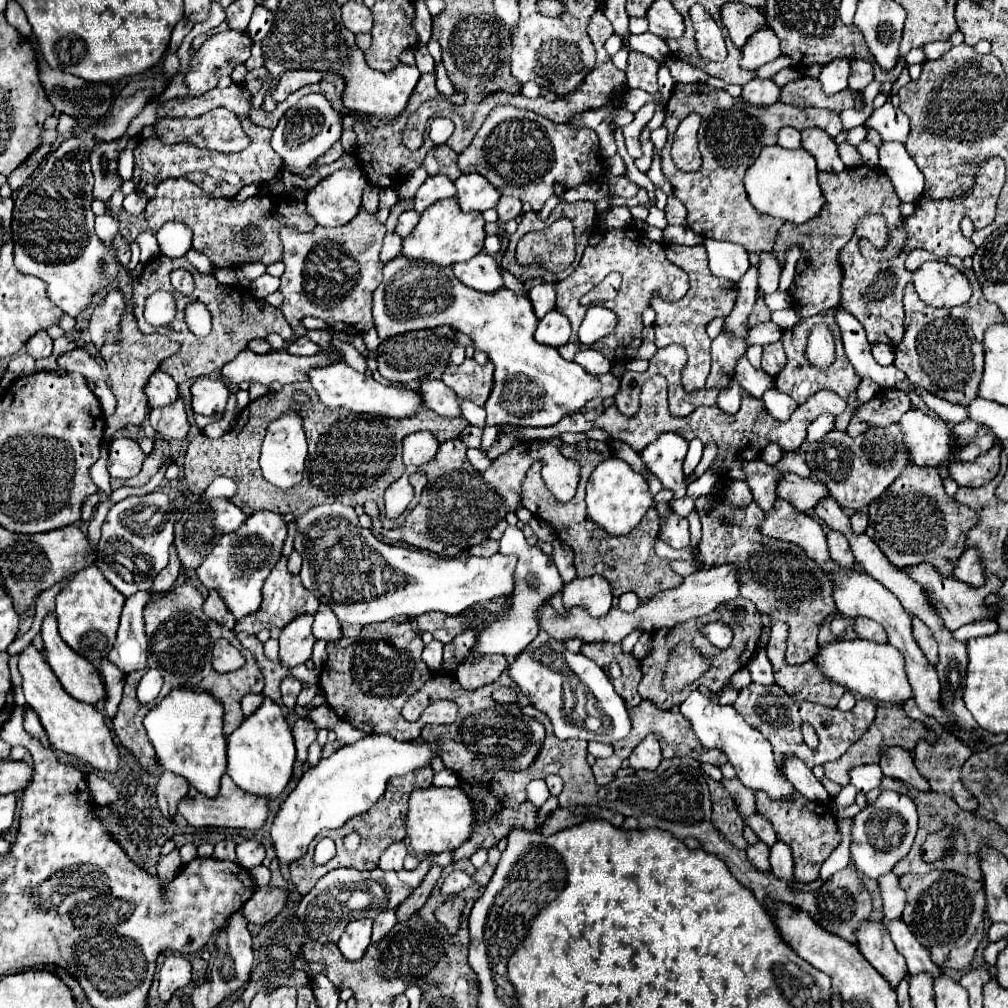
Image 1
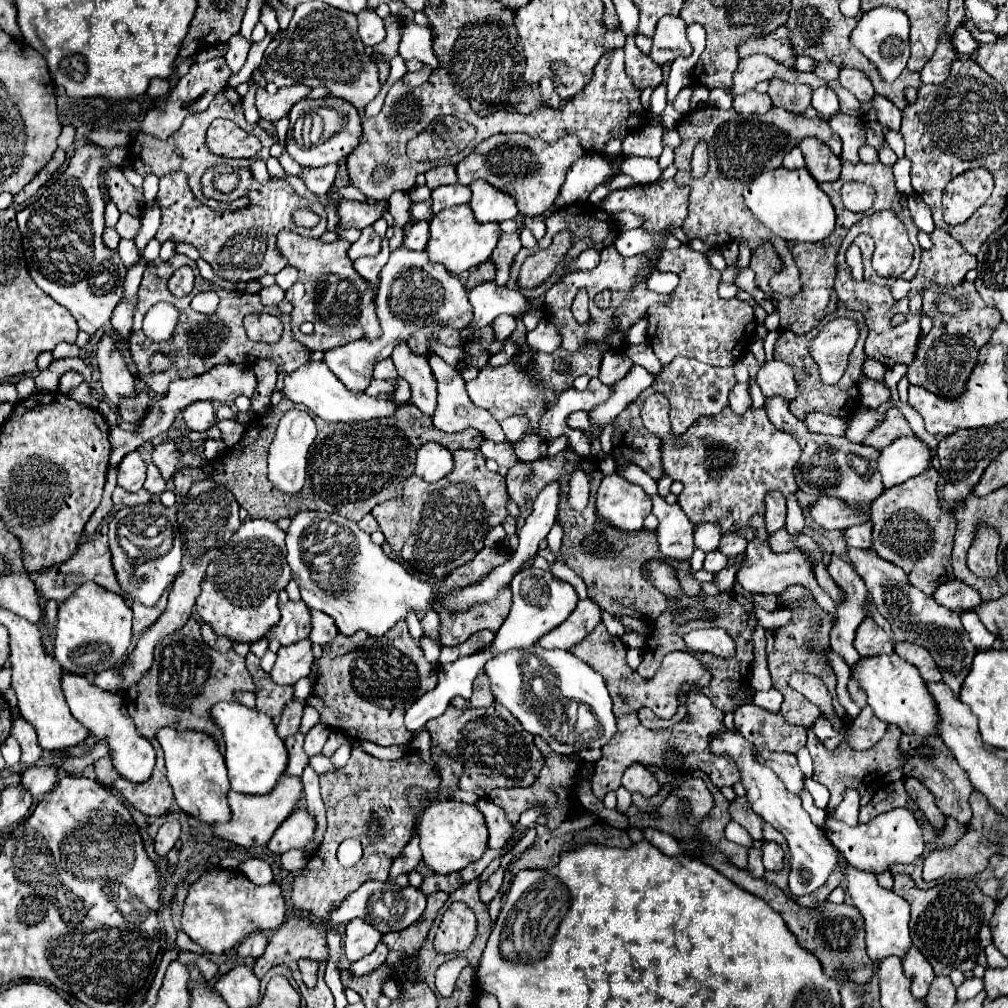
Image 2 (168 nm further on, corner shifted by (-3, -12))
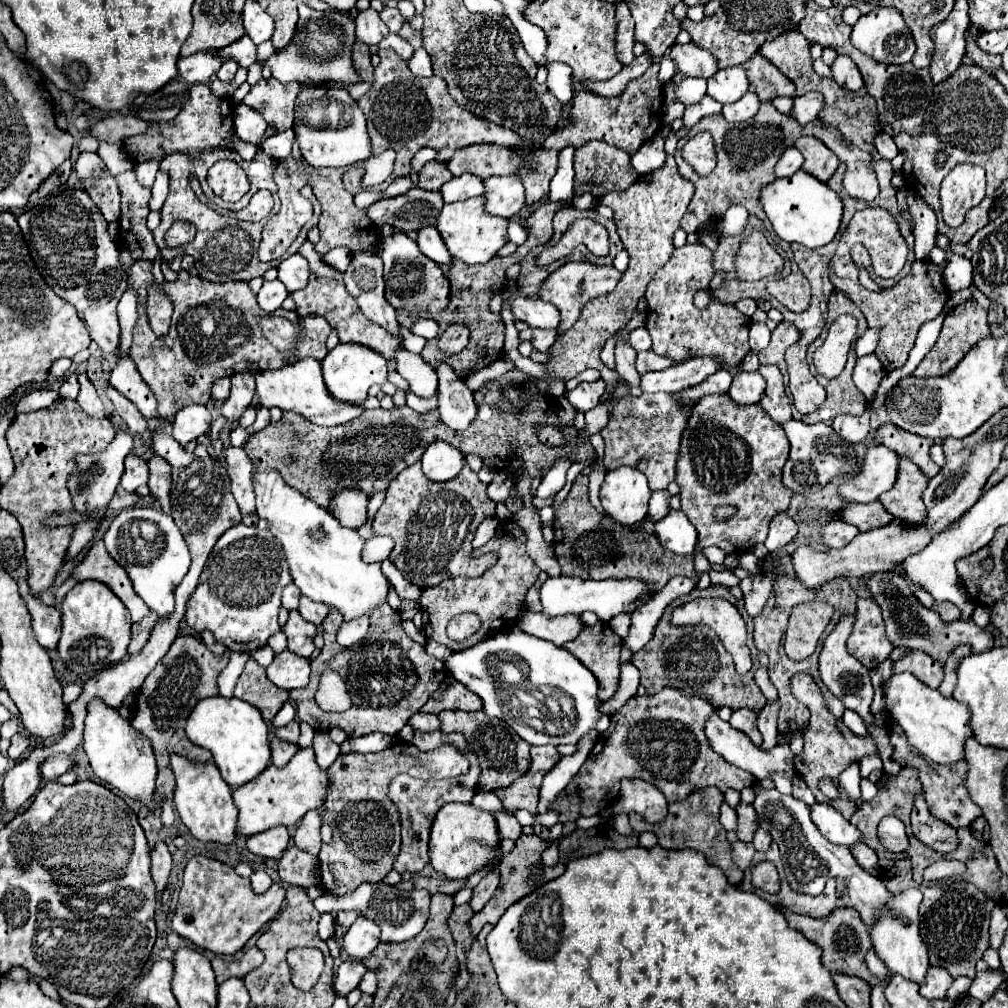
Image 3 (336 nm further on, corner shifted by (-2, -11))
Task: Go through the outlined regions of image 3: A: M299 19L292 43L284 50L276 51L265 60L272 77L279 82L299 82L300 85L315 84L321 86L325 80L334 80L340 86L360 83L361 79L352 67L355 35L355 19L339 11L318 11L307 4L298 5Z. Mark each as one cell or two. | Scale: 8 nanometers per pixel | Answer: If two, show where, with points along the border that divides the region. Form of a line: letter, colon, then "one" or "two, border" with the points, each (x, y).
A: one

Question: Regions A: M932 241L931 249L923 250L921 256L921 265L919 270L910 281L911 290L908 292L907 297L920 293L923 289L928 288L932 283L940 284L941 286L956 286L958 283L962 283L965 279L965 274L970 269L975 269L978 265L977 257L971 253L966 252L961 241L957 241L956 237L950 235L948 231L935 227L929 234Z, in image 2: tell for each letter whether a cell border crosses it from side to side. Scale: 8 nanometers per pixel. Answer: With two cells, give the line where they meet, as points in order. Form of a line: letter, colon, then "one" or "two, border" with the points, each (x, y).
A: one

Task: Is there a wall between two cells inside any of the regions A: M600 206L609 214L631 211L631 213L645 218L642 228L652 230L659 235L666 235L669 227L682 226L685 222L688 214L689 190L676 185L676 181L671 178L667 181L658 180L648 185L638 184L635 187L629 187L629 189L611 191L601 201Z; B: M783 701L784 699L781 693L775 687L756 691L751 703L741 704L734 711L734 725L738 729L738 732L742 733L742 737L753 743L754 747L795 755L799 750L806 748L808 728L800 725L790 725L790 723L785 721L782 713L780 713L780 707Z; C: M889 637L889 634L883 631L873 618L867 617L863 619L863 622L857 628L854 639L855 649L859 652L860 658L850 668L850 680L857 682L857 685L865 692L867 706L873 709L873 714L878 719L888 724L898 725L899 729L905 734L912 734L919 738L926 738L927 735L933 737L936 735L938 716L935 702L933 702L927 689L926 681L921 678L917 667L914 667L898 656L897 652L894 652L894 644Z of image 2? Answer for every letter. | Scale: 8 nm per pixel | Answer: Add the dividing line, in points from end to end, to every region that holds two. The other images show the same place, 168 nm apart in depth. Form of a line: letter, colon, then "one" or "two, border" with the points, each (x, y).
A: one
B: two, border (751, 702), (768, 711), (779, 710)
C: two, border (893, 652), (876, 654), (860, 657)

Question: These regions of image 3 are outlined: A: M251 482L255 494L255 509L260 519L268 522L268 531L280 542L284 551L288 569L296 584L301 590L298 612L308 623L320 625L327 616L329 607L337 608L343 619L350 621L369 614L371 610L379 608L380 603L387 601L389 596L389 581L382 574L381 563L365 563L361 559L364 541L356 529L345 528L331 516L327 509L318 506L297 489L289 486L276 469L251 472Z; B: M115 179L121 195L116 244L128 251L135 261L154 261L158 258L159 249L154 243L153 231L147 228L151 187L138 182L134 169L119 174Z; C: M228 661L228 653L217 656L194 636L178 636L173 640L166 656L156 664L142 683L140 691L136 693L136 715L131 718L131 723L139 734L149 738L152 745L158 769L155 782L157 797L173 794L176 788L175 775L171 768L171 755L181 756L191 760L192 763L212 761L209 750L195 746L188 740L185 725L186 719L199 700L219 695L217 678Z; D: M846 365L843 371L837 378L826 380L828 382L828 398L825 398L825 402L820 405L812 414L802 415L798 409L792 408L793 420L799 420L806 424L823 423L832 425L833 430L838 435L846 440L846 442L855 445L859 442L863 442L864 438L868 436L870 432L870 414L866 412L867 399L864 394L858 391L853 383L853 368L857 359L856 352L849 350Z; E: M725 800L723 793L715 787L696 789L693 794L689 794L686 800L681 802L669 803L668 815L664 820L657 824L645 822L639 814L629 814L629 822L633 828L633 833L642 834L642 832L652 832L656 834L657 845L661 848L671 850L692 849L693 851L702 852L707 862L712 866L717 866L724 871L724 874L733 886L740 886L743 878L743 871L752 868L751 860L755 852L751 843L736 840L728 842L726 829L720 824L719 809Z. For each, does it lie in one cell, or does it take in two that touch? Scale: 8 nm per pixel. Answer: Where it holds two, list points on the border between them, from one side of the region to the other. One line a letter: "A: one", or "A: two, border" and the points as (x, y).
A: two, border (301, 595), (315, 600), (329, 606)
B: one
C: one
D: two, border (865, 411), (859, 415), (840, 414), (832, 421), (832, 424)
E: two, border (731, 844), (731, 860), (743, 870)

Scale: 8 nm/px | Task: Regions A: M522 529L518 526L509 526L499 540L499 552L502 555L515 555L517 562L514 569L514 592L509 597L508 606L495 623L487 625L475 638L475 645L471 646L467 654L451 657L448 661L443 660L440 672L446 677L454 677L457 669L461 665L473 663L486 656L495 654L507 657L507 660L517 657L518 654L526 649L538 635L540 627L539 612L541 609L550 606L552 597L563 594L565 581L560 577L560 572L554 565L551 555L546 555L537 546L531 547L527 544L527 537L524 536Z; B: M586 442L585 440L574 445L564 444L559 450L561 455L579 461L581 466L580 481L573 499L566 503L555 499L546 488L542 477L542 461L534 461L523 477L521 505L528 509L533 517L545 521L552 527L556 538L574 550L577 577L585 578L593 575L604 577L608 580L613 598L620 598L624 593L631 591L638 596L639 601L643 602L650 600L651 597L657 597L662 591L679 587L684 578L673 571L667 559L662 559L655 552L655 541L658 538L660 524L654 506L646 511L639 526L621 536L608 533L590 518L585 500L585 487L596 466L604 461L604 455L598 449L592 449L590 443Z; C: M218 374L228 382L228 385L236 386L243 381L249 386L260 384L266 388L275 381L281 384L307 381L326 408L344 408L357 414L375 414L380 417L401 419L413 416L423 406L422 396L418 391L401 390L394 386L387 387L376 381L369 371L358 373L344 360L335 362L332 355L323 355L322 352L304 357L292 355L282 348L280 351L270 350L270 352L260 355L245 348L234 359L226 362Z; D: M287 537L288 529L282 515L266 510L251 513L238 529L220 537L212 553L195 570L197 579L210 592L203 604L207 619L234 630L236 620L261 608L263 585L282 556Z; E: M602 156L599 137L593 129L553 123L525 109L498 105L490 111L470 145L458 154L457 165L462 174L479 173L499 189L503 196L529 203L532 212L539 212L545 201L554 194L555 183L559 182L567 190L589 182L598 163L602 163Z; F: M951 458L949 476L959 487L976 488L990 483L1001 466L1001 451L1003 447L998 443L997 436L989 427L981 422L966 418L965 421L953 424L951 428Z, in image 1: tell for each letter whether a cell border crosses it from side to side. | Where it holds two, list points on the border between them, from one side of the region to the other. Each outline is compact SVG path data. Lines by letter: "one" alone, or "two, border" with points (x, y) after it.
A: one
B: one
C: two, border (335, 363), (312, 366), (306, 372), (307, 380)
D: two, border (210, 592), (214, 591), (221, 598), (221, 601), (235, 620)
E: one
F: two, border (997, 443), (979, 454), (972, 461), (953, 461), (950, 463)

